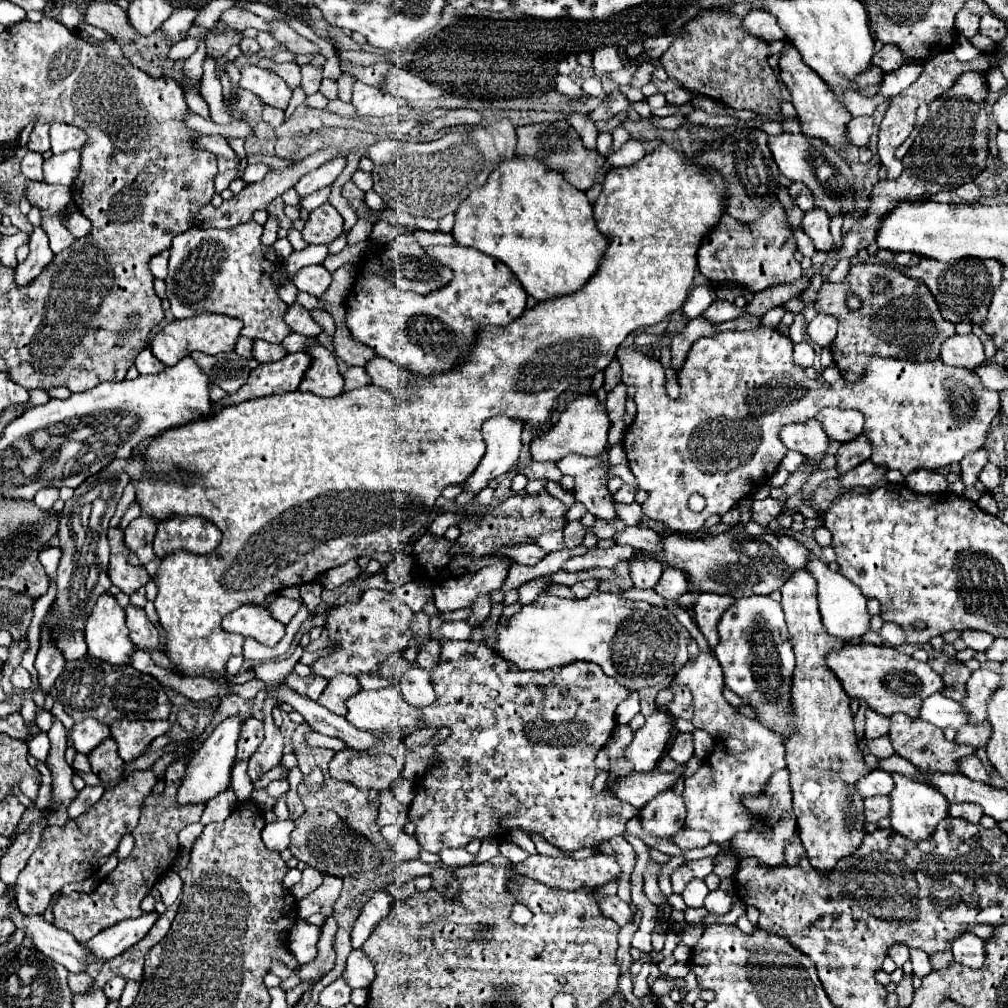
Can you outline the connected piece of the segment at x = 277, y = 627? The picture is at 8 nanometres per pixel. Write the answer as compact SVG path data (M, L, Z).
M242 605L222 619L222 627L244 637L254 637L260 643L274 647L286 635L286 625L274 619L268 607L262 605Z

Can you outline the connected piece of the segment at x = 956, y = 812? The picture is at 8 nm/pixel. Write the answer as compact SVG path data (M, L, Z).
M952 803L950 805L950 817L962 817L970 823L978 823L982 817L982 807L974 805L974 803Z

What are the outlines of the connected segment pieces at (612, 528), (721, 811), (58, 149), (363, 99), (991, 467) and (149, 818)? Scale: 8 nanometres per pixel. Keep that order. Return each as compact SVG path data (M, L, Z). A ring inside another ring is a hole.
M596 519L594 525L590 529L586 529L586 531L592 531L598 539L614 539L614 535L618 531L622 531L622 529L624 529L624 521L622 519L616 519L614 523L606 523L606 521Z
M700 651L694 659L678 671L678 683L690 687L694 697L694 727L704 729L714 739L714 753L702 761L702 767L684 781L684 801L686 801L686 825L690 829L704 829L712 835L714 843L726 843L738 833L756 831L766 839L772 839L774 829L756 815L746 811L742 799L760 795L770 777L786 767L782 737L778 731L758 723L756 719L748 719L732 707L722 691L724 691L724 675L722 667L712 651Z
M50 123L50 141L52 153L64 153L68 149L80 149L86 143L86 135L82 129L68 123Z
M356 83L352 91L352 105L356 107L358 115L366 117L388 117L388 115L406 115L410 113L408 101L394 97L390 93L382 93L376 87L368 87L364 83Z
M988 463L988 465L982 469L982 473L980 473L980 481L984 483L984 487L986 487L988 491L996 489L998 483L1000 483L1000 469L998 469L994 463Z
M186 753L184 759L174 761L172 765L166 767L166 789L162 795L158 797L148 797L144 807L142 807L142 815L140 821L136 825L136 829L132 831L136 847L134 851L122 859L118 863L118 867L104 879L104 883L98 885L96 891L92 893L70 893L60 897L60 901L54 907L54 925L60 929L66 929L74 935L74 939L84 945L90 937L98 935L100 931L124 921L124 919L132 919L132 917L140 917L146 915L144 909L140 909L142 899L150 893L150 889L154 887L154 883L170 871L170 867L174 865L172 861L178 855L180 843L178 843L178 833L180 829L184 829L186 825L200 821L200 815L204 811L204 803L198 805L186 805L186 807L176 807L174 799L178 795L178 787L184 779L186 773L186 765L192 759L192 753Z

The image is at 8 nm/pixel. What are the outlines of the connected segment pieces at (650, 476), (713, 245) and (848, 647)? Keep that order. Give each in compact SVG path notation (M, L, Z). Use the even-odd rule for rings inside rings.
M756 327L756 329L750 329L750 331L724 331L724 333L718 333L718 335L712 335L712 337L702 337L698 339L686 359L684 359L684 365L678 369L678 383L682 387L682 393L678 399L670 399L666 395L666 369L662 367L660 359L658 357L646 357L646 359L638 359L638 351L632 351L632 349L624 349L620 347L616 357L620 359L620 365L622 365L622 383L626 387L634 387L636 389L636 407L638 407L638 413L636 413L636 419L634 423L626 429L626 435L624 435L624 451L628 455L628 467L634 471L634 477L636 477L636 483L640 489L648 491L648 499L644 501L642 505L642 511L646 517L650 519L656 519L660 523L664 523L666 527L670 527L672 531L678 531L678 533L694 533L698 529L702 529L704 521L708 519L708 515L716 513L716 515L724 515L728 509L732 509L734 505L738 505L740 499L744 499L746 495L754 495L764 483L768 483L768 479L774 475L776 467L780 465L780 461L784 459L786 455L786 447L782 445L782 441L778 439L778 433L780 429L786 425L786 423L798 423L798 421L804 421L804 419L810 419L814 417L822 407L840 407L840 409L858 409L860 413L864 413L866 417L866 423L864 423L864 435L870 439L872 443L872 463L884 467L884 469L898 469L902 475L910 475L918 469L928 469L928 471L938 471L938 469L944 469L952 463L960 463L962 457L970 451L976 451L984 445L986 441L986 433L994 421L994 417L1000 413L1000 395L996 391L986 391L986 387L982 385L982 381L978 379L978 375L970 369L964 369L964 367L950 367L950 365L944 365L942 359L934 359L934 361L924 361L924 363L918 363L918 361L902 361L902 359L892 359L892 357L880 357L880 355L874 355L870 357L870 363L866 367L866 371L862 373L860 381L858 383L846 383L846 379L840 379L838 383L822 383L822 381L816 381L816 379L808 379L806 373L804 373L804 367L796 365L794 359L792 359L792 347L794 347L794 341L788 337L788 335L782 335L778 329L774 327ZM694 493L700 493L704 499L706 499L706 507L704 511L700 513L694 513L690 507L688 507L688 499L694 495Z
M778 199L754 223L738 223L722 215L718 225L702 239L698 249L698 269L712 283L738 283L750 291L762 291L776 283L792 283L802 275L800 263L794 259L796 243L786 219L786 211Z
M846 643L840 651L826 653L826 665L852 699L864 699L872 711L888 717L894 713L918 717L922 701L944 687L942 677L934 673L928 663L916 661L914 657L886 645Z

